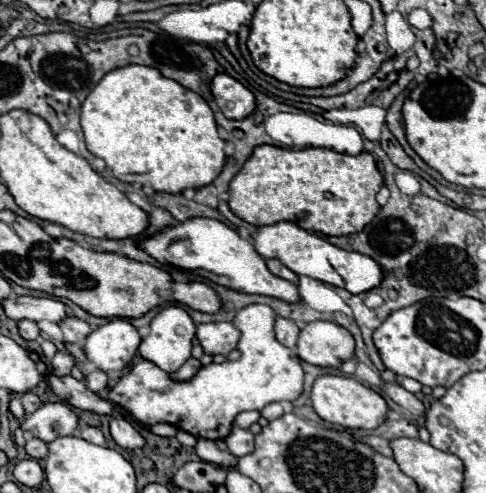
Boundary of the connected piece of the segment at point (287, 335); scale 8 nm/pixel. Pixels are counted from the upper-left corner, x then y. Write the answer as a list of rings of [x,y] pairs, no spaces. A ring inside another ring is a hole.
[[[277,318],[277,322],[275,322],[275,332],[277,332],[277,340],[279,340],[283,346],[295,348],[297,336],[299,336],[299,326],[297,326],[293,320]]]

